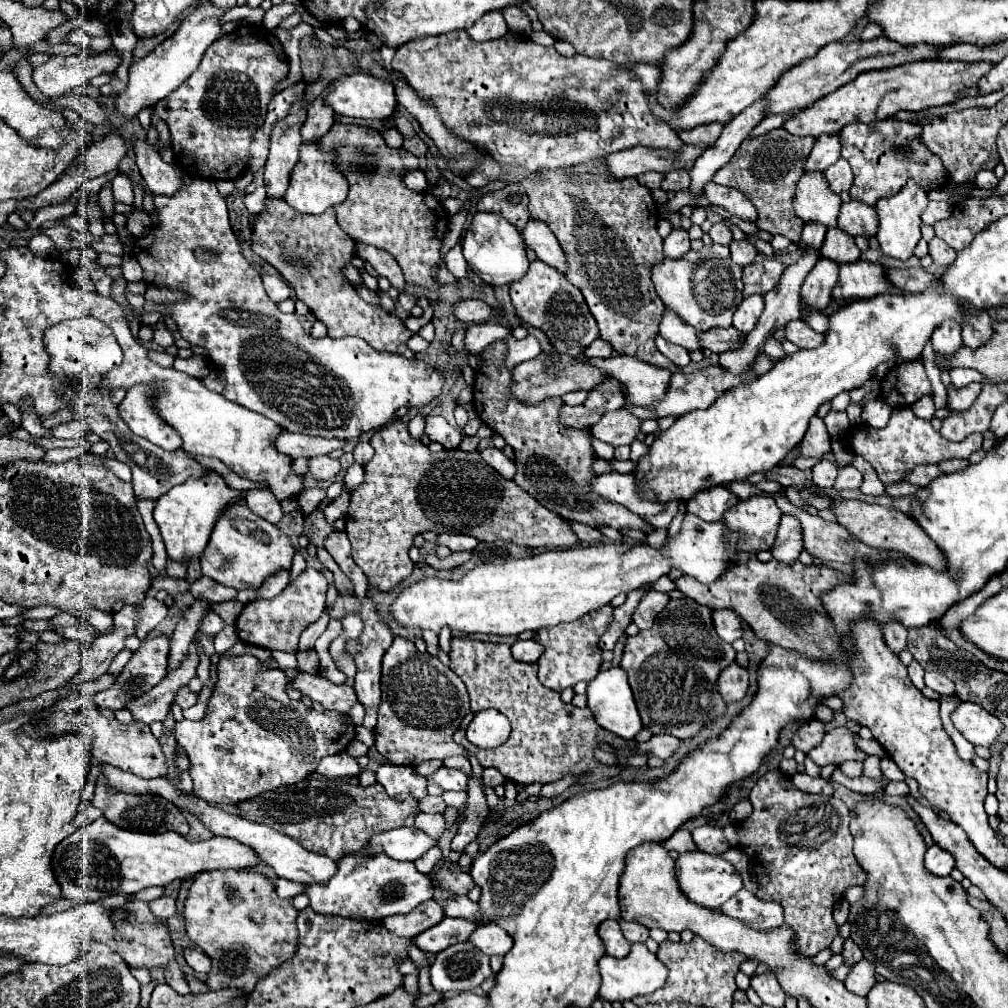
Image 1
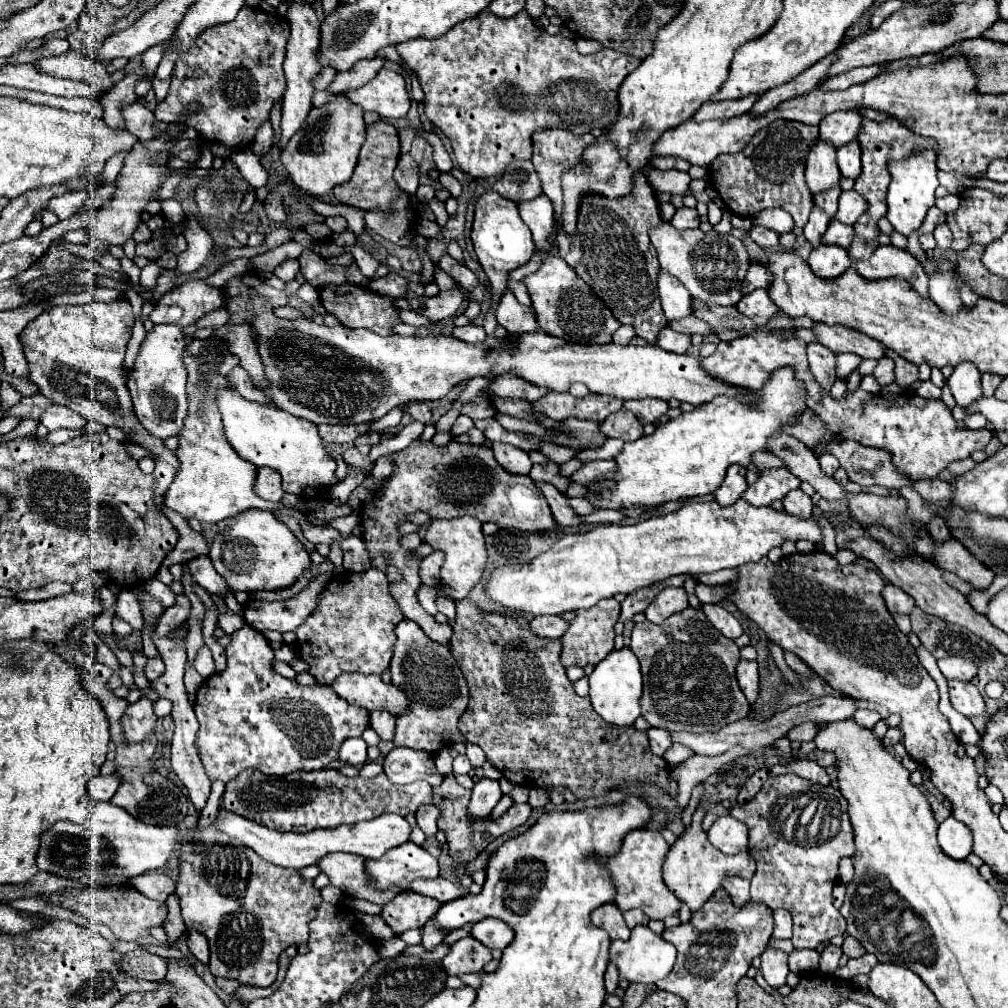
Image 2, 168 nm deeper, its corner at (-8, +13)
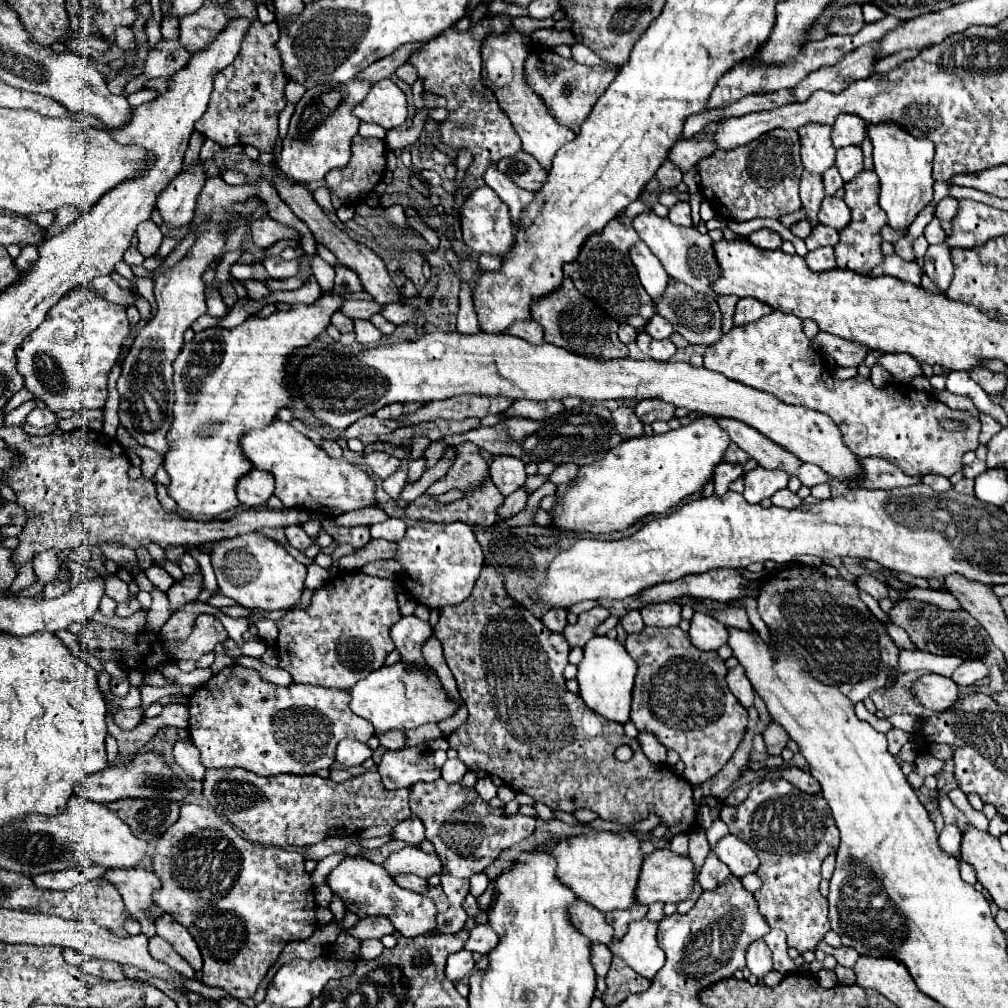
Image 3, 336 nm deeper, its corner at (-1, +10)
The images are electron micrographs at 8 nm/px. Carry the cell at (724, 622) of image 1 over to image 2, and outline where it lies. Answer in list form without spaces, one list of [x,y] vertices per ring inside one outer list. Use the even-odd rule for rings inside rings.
[[[703,604],[703,612],[707,614],[707,618],[711,620],[711,624],[727,638],[735,640],[743,634],[743,626],[741,622],[731,614],[727,612],[723,606],[719,604]]]

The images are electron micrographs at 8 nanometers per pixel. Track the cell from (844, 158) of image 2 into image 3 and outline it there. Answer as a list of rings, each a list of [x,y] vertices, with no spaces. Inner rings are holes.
[[[858,145],[838,149],[838,153],[836,153],[836,167],[838,167],[838,171],[840,171],[844,181],[850,181],[852,177],[856,177],[856,173],[860,173],[864,169],[862,149]]]

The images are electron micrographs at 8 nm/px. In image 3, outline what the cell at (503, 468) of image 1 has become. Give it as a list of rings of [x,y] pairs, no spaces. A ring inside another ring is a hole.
[[[494,457],[494,461],[490,463],[490,479],[498,487],[498,491],[508,497],[526,481],[524,463],[518,461],[518,457]]]

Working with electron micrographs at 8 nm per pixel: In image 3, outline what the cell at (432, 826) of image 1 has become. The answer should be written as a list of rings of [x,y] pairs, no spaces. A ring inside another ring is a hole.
[[[408,819],[398,823],[392,831],[390,831],[392,839],[400,839],[408,845],[420,845],[424,841],[424,825],[420,819]]]

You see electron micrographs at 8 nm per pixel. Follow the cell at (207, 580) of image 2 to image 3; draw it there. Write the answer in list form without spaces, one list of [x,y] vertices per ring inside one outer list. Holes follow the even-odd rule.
[[[184,553],[176,563],[180,565],[180,569],[182,569],[186,575],[192,575],[192,573],[198,569],[198,561],[196,561],[190,553]]]

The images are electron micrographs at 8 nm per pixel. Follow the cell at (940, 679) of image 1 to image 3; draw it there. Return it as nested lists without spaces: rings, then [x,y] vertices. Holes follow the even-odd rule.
[[[964,661],[952,675],[952,679],[962,685],[962,687],[968,687],[968,685],[974,685],[976,681],[982,681],[984,677],[988,677],[988,667],[982,663],[982,661]]]

